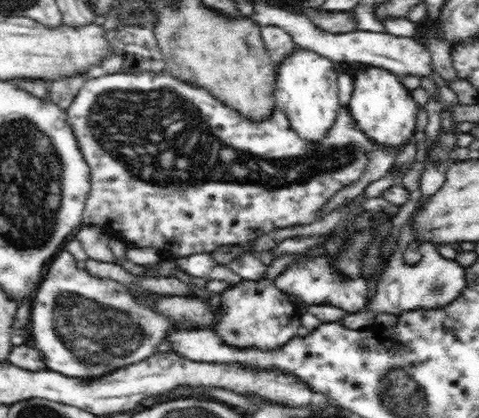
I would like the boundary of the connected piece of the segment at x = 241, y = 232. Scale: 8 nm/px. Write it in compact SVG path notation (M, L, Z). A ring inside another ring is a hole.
M161 72L161 74L137 74L137 76L107 74L107 76L101 76L101 78L95 78L95 80L87 80L85 86L81 88L81 92L77 94L77 98L73 100L73 106L69 106L66 113L69 116L69 122L73 124L73 134L77 137L79 149L81 149L81 153L83 153L83 157L90 167L91 192L87 196L83 216L81 216L83 225L100 226L107 232L115 230L118 236L130 246L155 248L162 255L168 255L169 243L180 244L180 255L186 257L191 254L203 254L203 252L212 253L217 246L247 244L247 242L253 242L253 240L261 238L263 234L278 228L311 224L321 218L323 206L336 192L361 178L368 163L367 152L382 148L356 125L347 106L340 105L337 118L335 118L333 126L329 128L327 136L323 136L319 142L313 144L312 142L305 142L291 128L289 119L276 106L271 112L271 118L267 118L267 122L263 122L263 124L247 122L226 104L217 102L207 90L183 84L183 82L179 82L177 78L173 78L165 72ZM197 118L199 118L199 130L193 130L193 120L197 120Z

